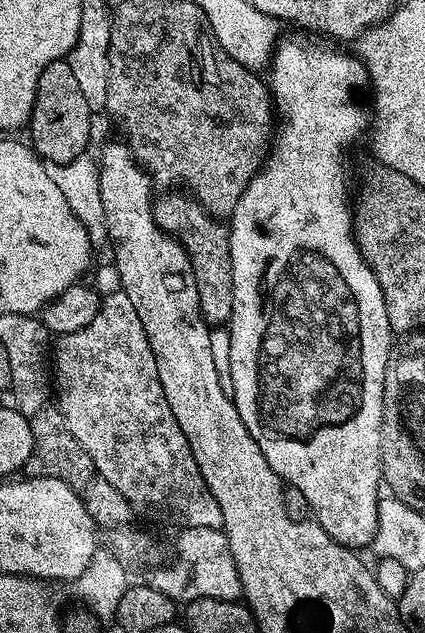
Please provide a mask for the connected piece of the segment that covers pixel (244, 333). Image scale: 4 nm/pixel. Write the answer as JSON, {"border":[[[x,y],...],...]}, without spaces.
{"border":[[[291,40],[288,44],[280,43],[273,53],[273,59],[269,65],[269,73],[271,72],[271,80],[269,79],[269,87],[273,97],[273,104],[276,109],[283,108],[283,125],[278,125],[277,135],[274,137],[273,143],[269,148],[270,159],[264,163],[262,169],[256,172],[255,177],[249,182],[249,186],[241,194],[241,198],[237,202],[237,206],[231,212],[229,217],[229,235],[231,237],[231,261],[233,262],[233,310],[231,311],[231,319],[229,321],[229,331],[231,334],[231,345],[229,346],[229,362],[231,363],[231,383],[229,385],[230,395],[237,406],[237,414],[241,414],[241,422],[245,422],[245,430],[249,430],[249,434],[253,434],[253,442],[257,442],[257,446],[261,446],[261,454],[265,454],[265,458],[269,462],[269,466],[275,473],[279,475],[280,481],[286,482],[288,485],[296,484],[299,487],[301,495],[307,499],[307,504],[311,507],[310,515],[324,530],[334,538],[338,544],[343,544],[346,548],[354,548],[363,550],[363,547],[370,545],[375,539],[375,531],[379,525],[379,498],[381,495],[381,481],[383,479],[383,460],[381,458],[381,426],[383,425],[383,383],[385,382],[385,374],[387,373],[387,361],[391,358],[393,351],[393,333],[389,326],[389,318],[385,314],[385,298],[381,294],[381,286],[377,282],[377,278],[373,274],[373,270],[363,261],[363,256],[359,253],[358,246],[355,245],[353,235],[353,208],[347,204],[347,147],[355,144],[364,136],[369,128],[369,112],[362,108],[362,104],[369,100],[369,81],[367,79],[367,67],[356,55],[347,52],[338,52],[335,48],[318,48],[315,44],[298,44],[297,41]]]}

